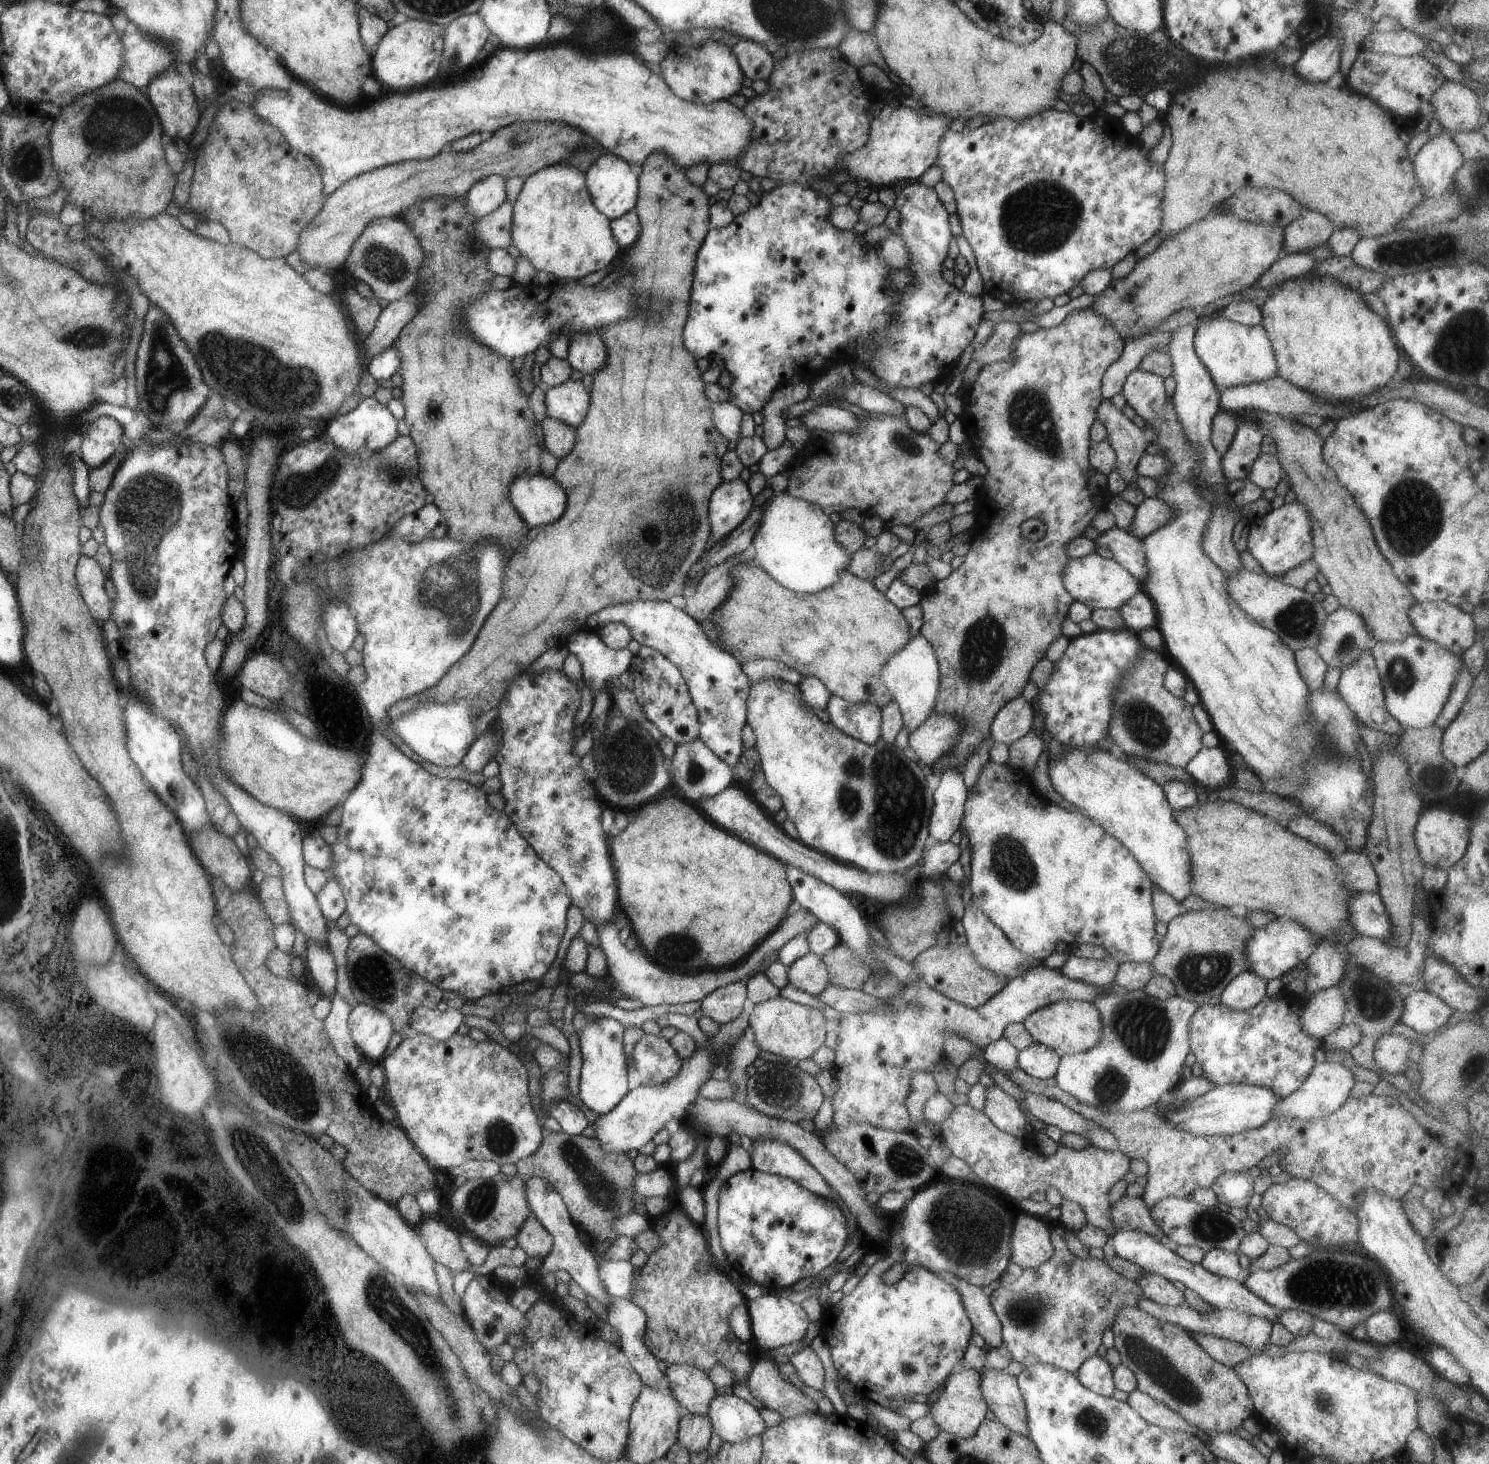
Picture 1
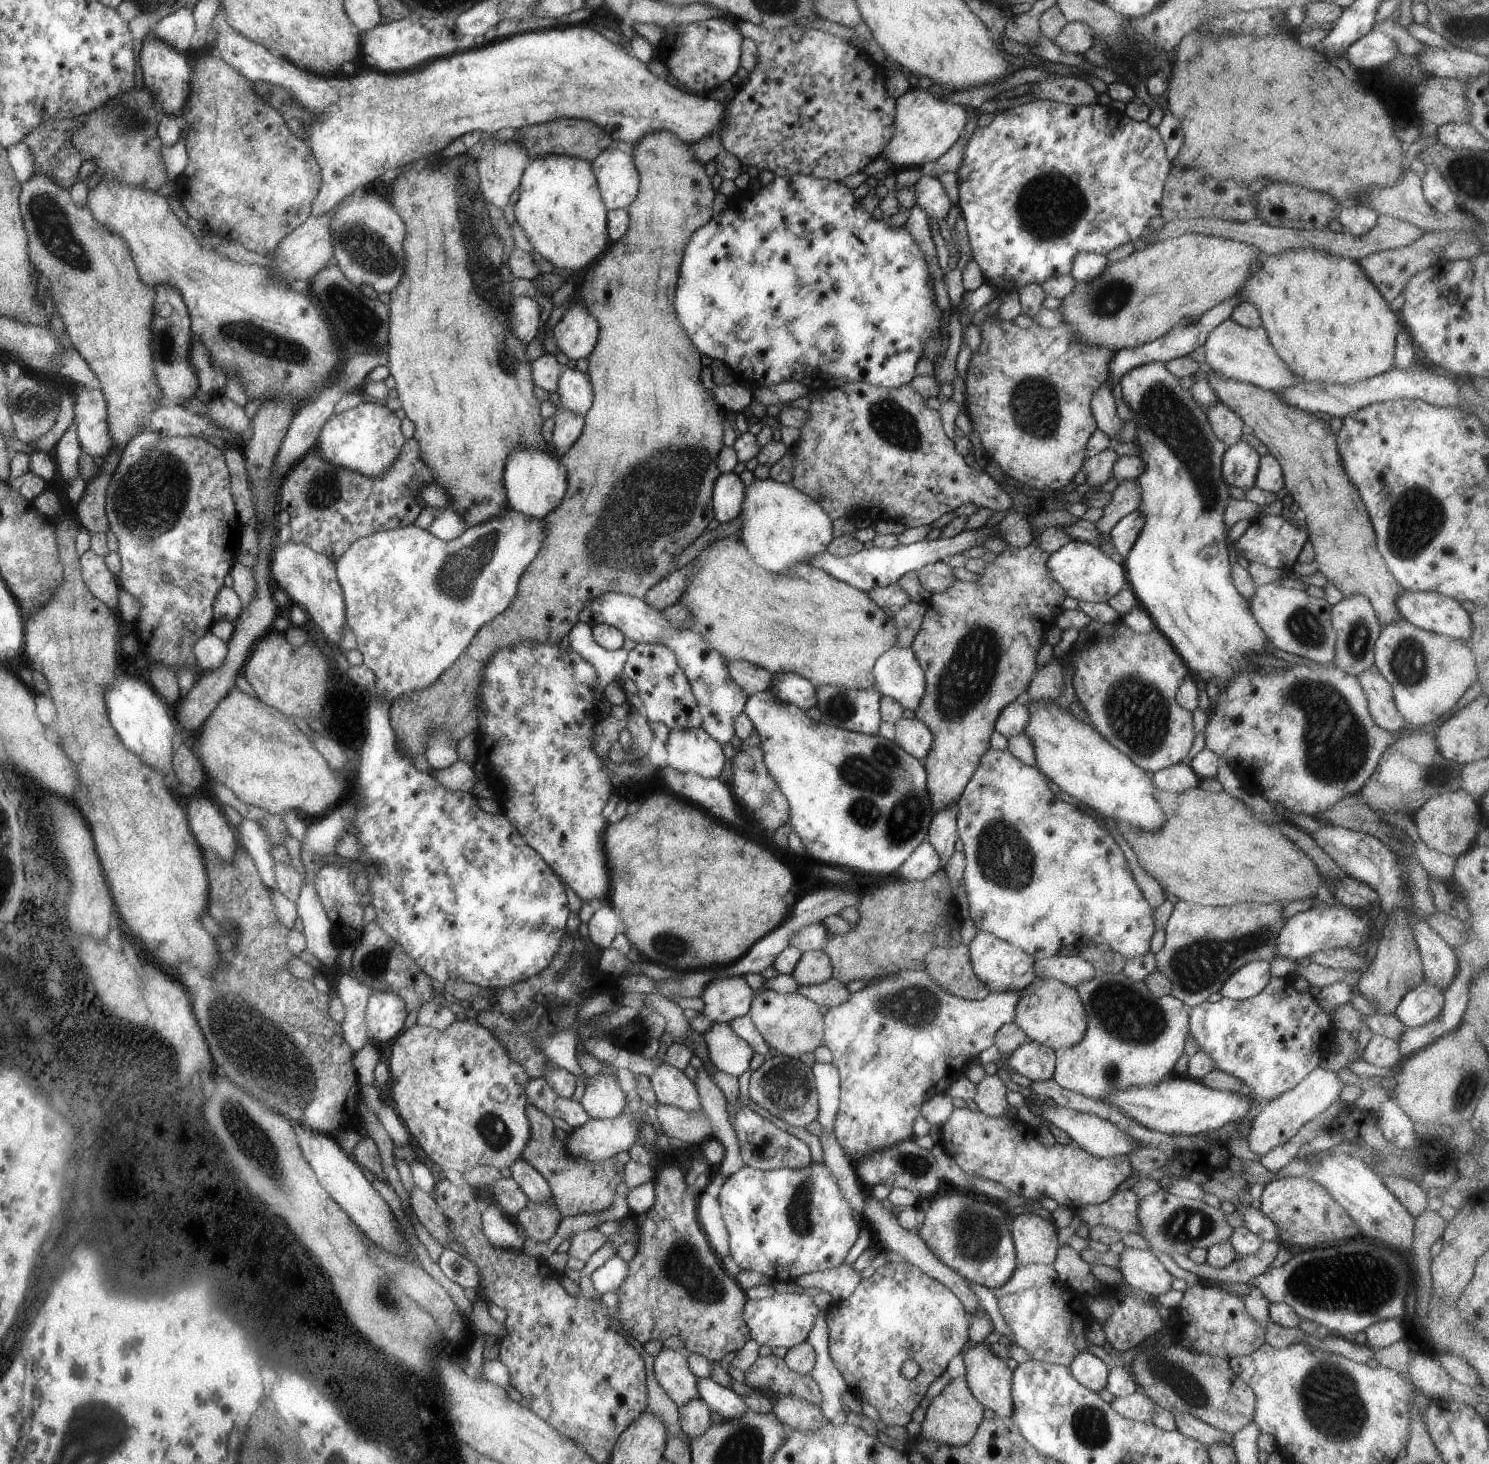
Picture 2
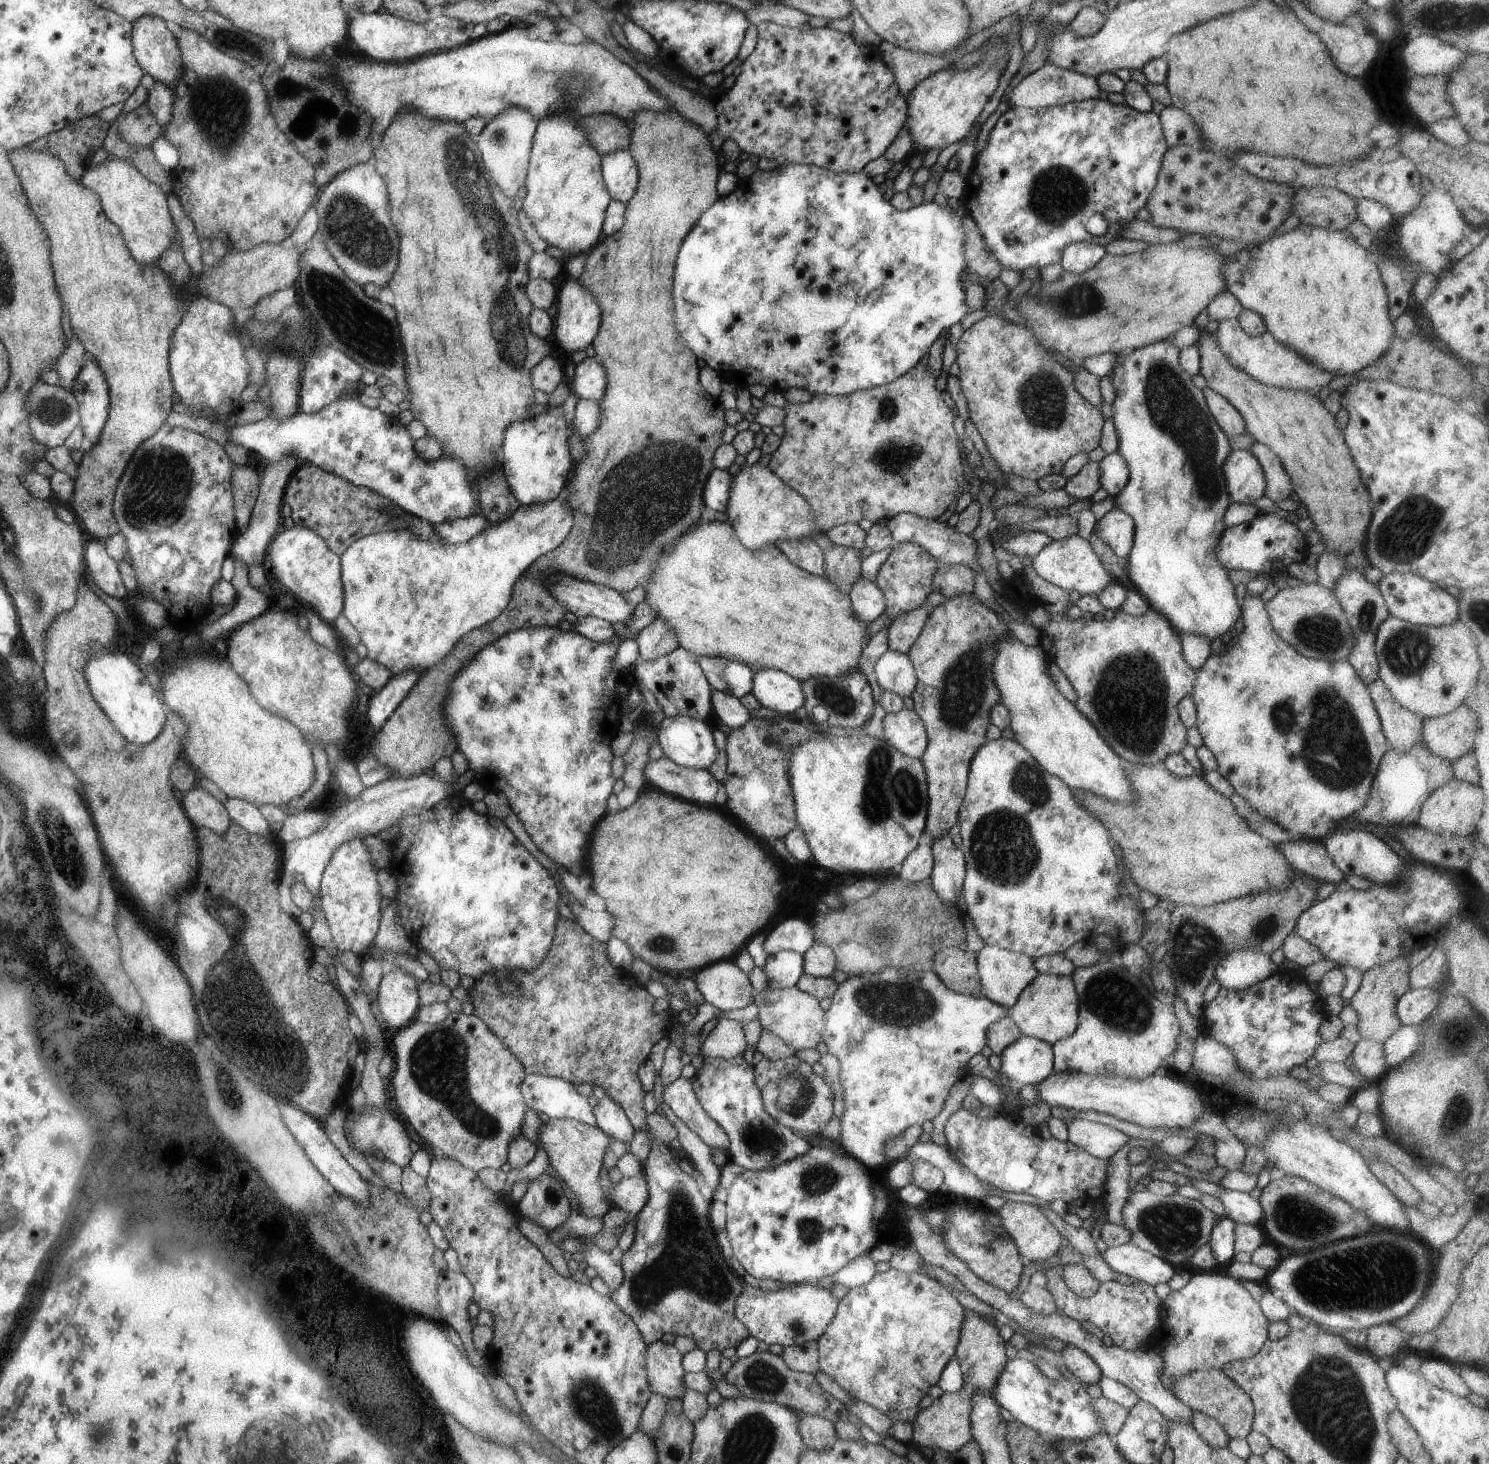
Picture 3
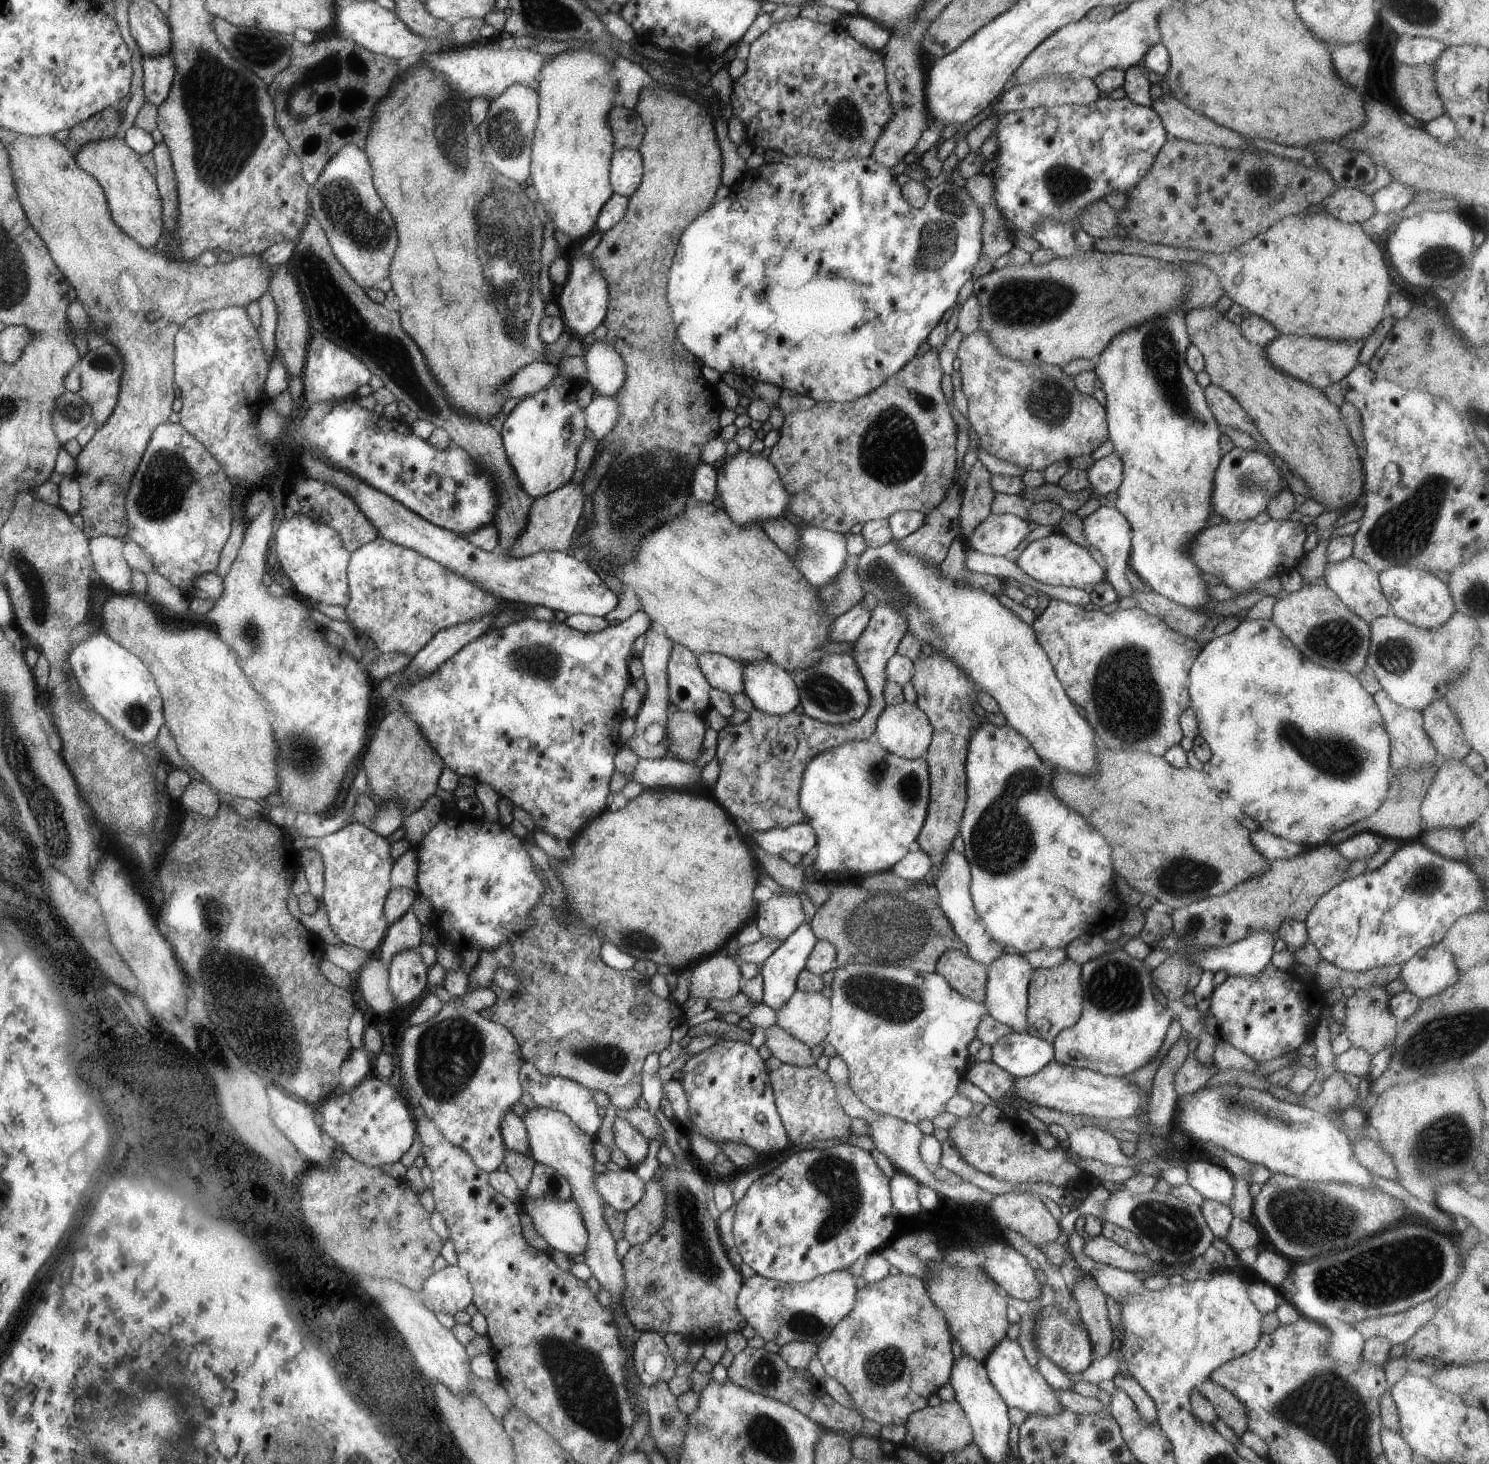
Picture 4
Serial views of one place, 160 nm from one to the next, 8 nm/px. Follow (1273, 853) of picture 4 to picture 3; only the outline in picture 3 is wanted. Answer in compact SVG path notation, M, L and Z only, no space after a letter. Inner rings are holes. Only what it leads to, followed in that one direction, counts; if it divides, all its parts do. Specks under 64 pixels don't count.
M1298 838L1294 841L1278 843L1277 848L1298 873L1308 875L1320 884L1333 882L1339 883L1342 888L1349 887L1346 884L1345 874L1336 866L1325 846L1320 842Z

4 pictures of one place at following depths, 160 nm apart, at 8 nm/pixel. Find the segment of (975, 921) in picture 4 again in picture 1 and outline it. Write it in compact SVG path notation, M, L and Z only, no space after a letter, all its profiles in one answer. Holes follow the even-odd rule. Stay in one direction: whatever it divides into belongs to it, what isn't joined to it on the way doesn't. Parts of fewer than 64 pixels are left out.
M946 769L933 792L933 809L928 830L939 843L947 843L961 828L967 789L960 769Z

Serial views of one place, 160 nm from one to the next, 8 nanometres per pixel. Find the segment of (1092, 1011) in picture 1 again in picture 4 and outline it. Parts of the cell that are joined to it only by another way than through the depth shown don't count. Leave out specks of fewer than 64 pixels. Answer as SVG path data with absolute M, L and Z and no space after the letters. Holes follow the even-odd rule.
M1067 956L1064 962L1049 969L1034 969L1027 997L1027 1032L1048 1042L1054 1042L1061 1030L1074 1026L1080 1020L1083 1009L1081 964Z

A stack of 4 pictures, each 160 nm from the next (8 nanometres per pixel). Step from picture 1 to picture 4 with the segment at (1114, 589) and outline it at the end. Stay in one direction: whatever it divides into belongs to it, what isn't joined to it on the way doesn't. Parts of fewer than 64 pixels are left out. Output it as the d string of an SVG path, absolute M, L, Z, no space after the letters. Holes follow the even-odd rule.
M1052 533L1049 536L1035 540L1024 548L1015 563L1023 573L1038 582L1055 587L1084 588L1086 584L1098 584L1105 580L1104 565L1094 561L1087 547L1080 546L1064 533Z

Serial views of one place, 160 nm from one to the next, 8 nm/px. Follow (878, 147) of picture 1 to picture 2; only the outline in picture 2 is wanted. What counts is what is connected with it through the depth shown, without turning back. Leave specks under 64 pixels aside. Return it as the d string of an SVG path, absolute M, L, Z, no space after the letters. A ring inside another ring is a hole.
M909 88L895 102L893 137L884 147L882 156L892 164L891 172L910 168L929 168L960 138L973 109L944 101L927 88Z

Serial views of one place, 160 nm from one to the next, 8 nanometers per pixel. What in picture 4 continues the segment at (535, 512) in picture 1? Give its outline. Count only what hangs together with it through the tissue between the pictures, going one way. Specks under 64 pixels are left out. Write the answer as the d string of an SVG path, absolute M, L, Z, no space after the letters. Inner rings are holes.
M559 368L557 372L546 388L524 397L515 406L500 432L519 482L533 499L554 493L570 483L576 466L576 454L588 434L585 408L576 401L583 382L565 377L559 373Z

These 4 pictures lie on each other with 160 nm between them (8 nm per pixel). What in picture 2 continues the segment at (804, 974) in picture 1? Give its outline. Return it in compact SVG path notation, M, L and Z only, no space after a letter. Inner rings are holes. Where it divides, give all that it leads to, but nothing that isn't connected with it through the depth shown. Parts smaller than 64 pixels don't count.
M822 951L803 953L791 974L799 985L817 985L832 977L833 966L828 955Z

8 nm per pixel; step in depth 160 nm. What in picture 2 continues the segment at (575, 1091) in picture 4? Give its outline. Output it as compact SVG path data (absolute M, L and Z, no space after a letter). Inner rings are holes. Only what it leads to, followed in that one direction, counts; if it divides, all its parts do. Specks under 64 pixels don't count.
M532 1079L526 1086L527 1101L550 1118L562 1118L572 1129L584 1126L591 1116L584 1107L571 1098L555 1093L546 1079Z

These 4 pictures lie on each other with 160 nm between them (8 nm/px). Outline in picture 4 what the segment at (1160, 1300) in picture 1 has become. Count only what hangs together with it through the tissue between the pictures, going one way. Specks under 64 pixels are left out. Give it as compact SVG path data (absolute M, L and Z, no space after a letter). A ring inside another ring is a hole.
M1102 1233L1085 1240L1084 1254L1104 1266L1110 1265L1125 1271L1141 1272L1153 1263L1148 1255L1130 1252Z

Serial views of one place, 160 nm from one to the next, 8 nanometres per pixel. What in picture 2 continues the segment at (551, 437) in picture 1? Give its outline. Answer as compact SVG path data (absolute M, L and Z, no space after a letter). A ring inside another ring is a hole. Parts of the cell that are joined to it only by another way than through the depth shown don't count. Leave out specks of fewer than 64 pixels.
M560 410L553 430L553 447L556 456L562 456L580 438L585 425L585 415Z

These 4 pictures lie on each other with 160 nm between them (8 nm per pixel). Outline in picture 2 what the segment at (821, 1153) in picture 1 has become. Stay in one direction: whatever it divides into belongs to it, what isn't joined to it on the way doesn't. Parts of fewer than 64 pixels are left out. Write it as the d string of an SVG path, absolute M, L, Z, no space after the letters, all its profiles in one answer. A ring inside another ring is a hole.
M666 1105L657 1106L658 1124L663 1134L672 1138L684 1139L690 1144L701 1144L713 1136L708 1115L702 1110L688 1113ZM863 1187L863 1189L863 1193L865 1194L865 1203L861 1214L863 1222L870 1228L870 1232L876 1234L880 1242L885 1244L886 1250L898 1253L899 1256L906 1259L906 1263L916 1266L916 1268L923 1270L924 1274L931 1276L944 1286L947 1286L962 1301L962 1304L969 1314L972 1314L978 1307L981 1307L978 1303L978 1297L975 1295L974 1291L970 1289L970 1286L968 1286L970 1282L961 1274L958 1274L953 1268L950 1268L947 1264L938 1260L924 1240L920 1238L917 1229L903 1229L902 1226L898 1224L896 1216L884 1208L881 1201L870 1196L868 1189L865 1187Z

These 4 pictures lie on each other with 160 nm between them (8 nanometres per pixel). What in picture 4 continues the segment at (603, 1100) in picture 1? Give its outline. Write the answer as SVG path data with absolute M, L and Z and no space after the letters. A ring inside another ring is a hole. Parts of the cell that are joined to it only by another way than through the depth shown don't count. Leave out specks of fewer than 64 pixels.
M618 1116L615 1117L613 1131L615 1143L628 1157L630 1168L636 1170L648 1156L649 1140Z

